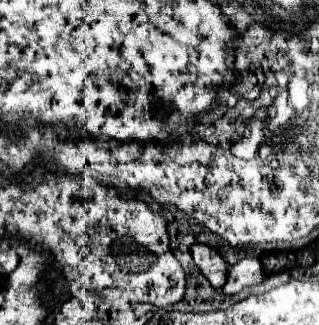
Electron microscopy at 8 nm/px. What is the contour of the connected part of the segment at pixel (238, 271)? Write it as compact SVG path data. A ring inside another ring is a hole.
M246 257L242 261L238 261L236 265L228 267L228 277L226 277L226 285L222 287L224 295L234 295L240 293L244 287L252 287L262 283L264 275L262 275L262 265L256 257Z

